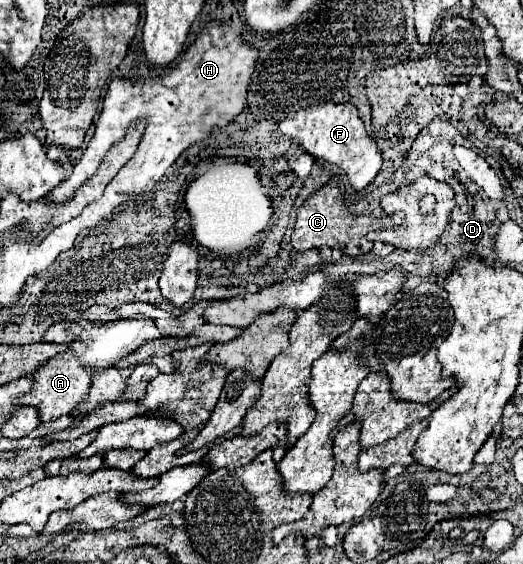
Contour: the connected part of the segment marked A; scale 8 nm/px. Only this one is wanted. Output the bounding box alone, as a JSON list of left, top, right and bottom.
[21,317,163,421]

